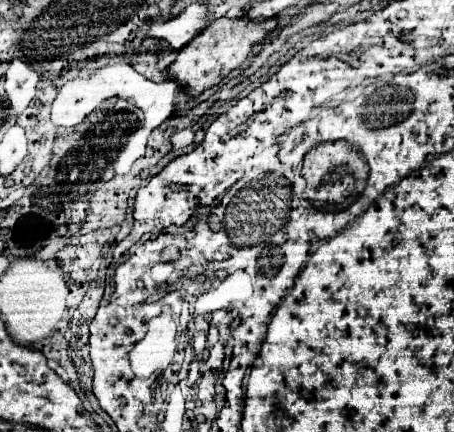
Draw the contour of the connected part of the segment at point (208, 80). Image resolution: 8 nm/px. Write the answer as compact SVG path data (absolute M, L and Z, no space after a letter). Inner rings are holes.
M248 16L242 18L218 18L208 28L202 30L190 44L186 44L176 62L170 64L170 74L174 80L182 82L190 88L192 96L198 96L202 90L218 84L222 78L226 78L232 70L240 68L248 56L262 44L268 36L274 34L278 26L278 18L266 18L266 20L252 20Z

